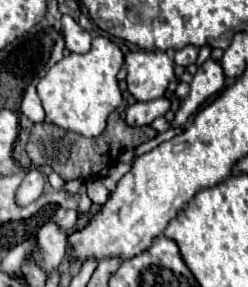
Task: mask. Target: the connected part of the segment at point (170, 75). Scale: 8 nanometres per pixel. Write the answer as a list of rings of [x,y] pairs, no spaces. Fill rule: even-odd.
[[[138,50],[124,58],[128,70],[128,92],[138,102],[164,96],[170,80],[174,80],[174,62],[162,50]]]

